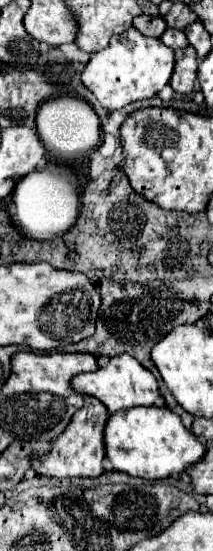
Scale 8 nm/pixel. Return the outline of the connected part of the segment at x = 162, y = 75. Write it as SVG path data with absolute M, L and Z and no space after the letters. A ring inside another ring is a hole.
M130 28L124 34L112 38L108 48L92 54L82 72L82 84L98 98L108 110L120 110L122 106L156 96L168 82L174 70L174 50L168 50L158 38L146 38L138 30Z

